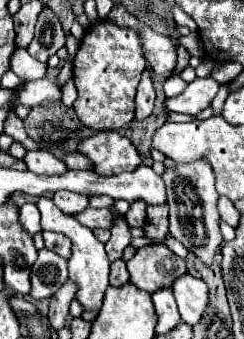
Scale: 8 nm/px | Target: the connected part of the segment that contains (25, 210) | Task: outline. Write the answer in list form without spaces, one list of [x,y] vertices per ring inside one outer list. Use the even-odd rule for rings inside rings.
[[[27,202],[27,204],[23,204],[21,208],[19,208],[19,222],[21,222],[21,226],[23,228],[27,228],[27,232],[29,234],[37,234],[37,232],[41,232],[41,224],[39,224],[39,210],[37,210],[37,206],[35,204],[31,204],[31,202]]]

